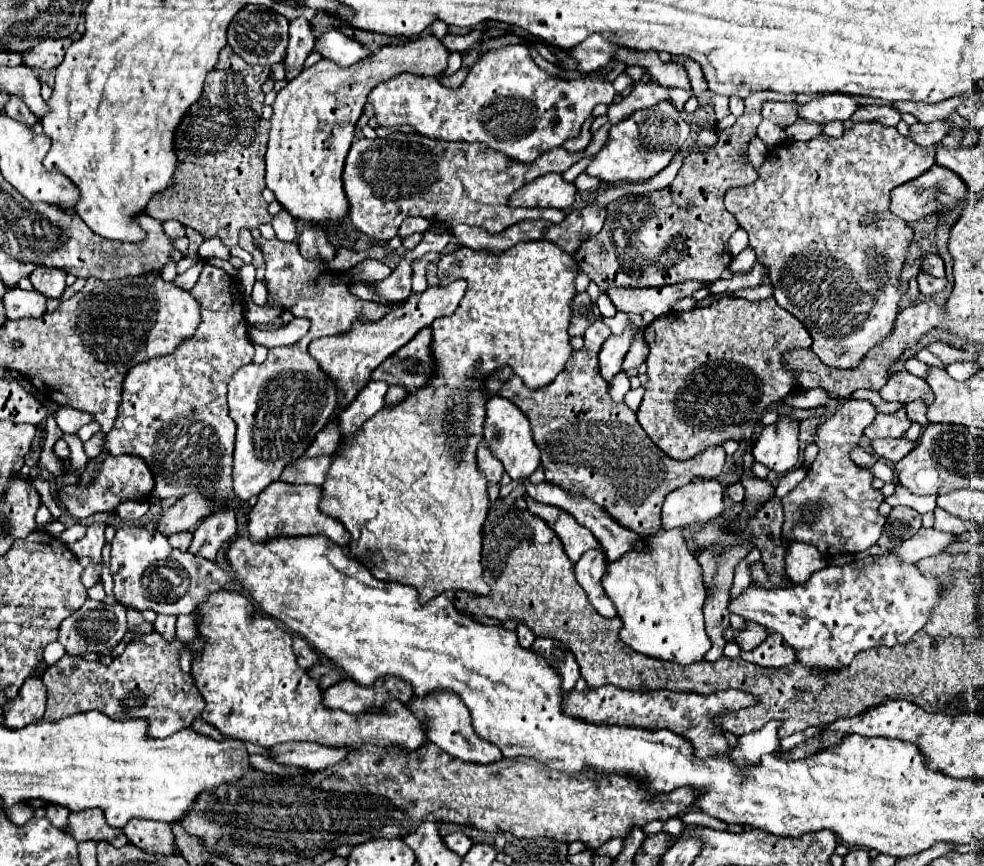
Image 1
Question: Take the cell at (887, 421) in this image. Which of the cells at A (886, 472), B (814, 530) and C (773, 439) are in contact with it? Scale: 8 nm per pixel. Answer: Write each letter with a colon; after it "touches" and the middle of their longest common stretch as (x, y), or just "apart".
A: apart
B: touches (870, 423)
C: apart

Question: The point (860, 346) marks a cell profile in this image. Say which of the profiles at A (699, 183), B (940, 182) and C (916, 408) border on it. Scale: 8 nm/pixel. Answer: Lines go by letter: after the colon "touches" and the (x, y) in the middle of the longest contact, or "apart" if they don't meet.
A: touches (732, 187)
B: touches (899, 185)
C: apart

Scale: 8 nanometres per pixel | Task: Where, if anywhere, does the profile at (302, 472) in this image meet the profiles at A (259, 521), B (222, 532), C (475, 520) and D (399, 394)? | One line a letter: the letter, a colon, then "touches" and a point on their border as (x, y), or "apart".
A: touches (300, 483)
B: apart
C: touches (328, 469)
D: apart

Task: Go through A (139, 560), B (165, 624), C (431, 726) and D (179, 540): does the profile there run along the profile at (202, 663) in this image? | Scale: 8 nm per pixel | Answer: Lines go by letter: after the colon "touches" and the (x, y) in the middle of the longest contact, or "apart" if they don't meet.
A: touches (209, 598)
B: apart
C: touches (417, 719)
D: apart

